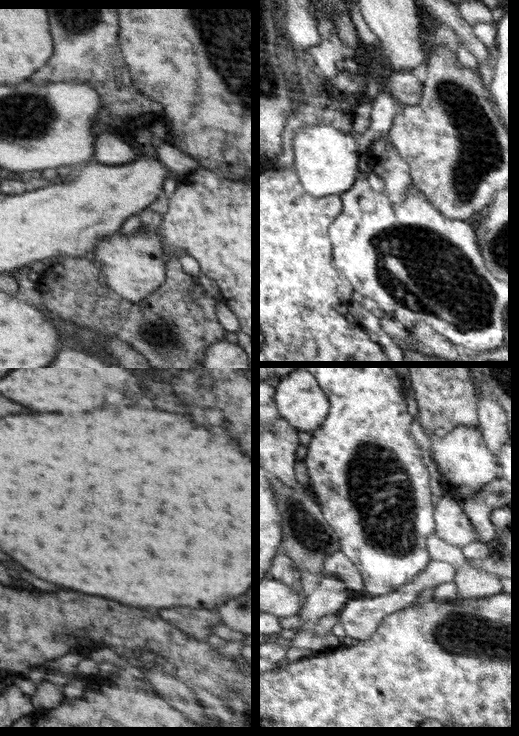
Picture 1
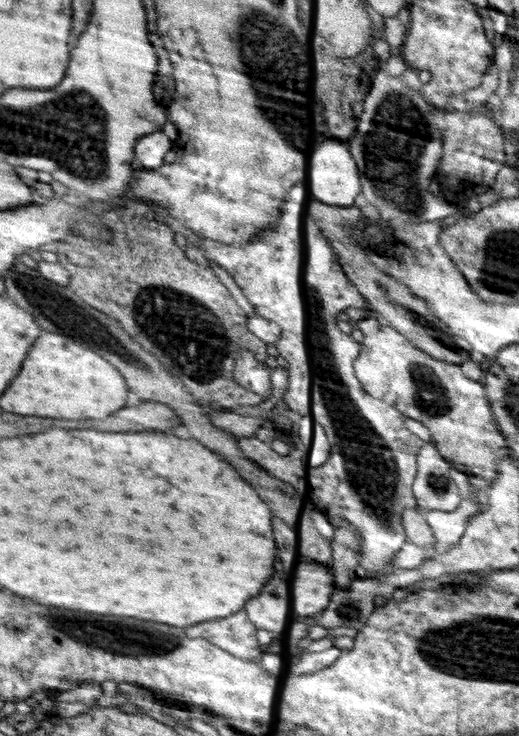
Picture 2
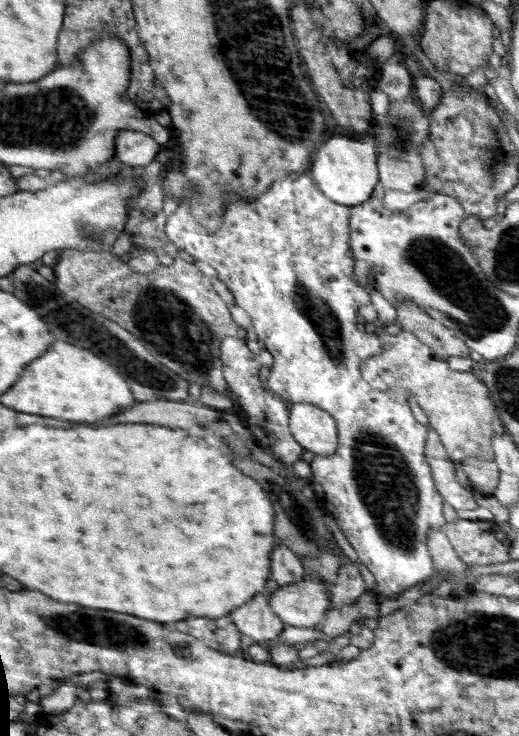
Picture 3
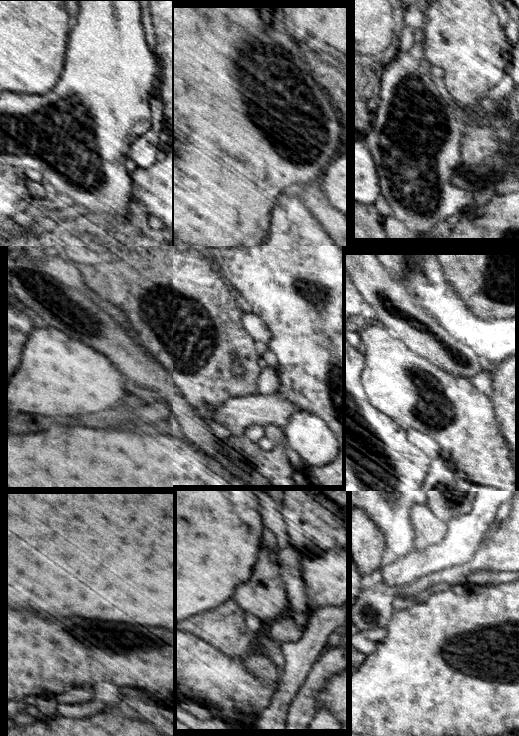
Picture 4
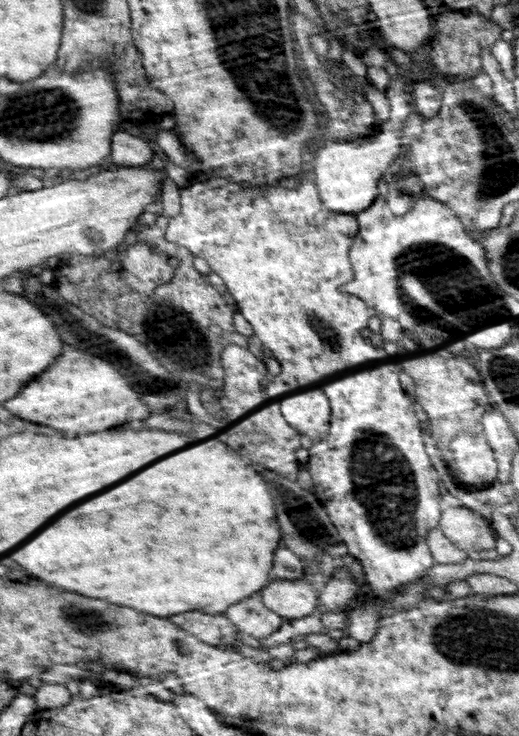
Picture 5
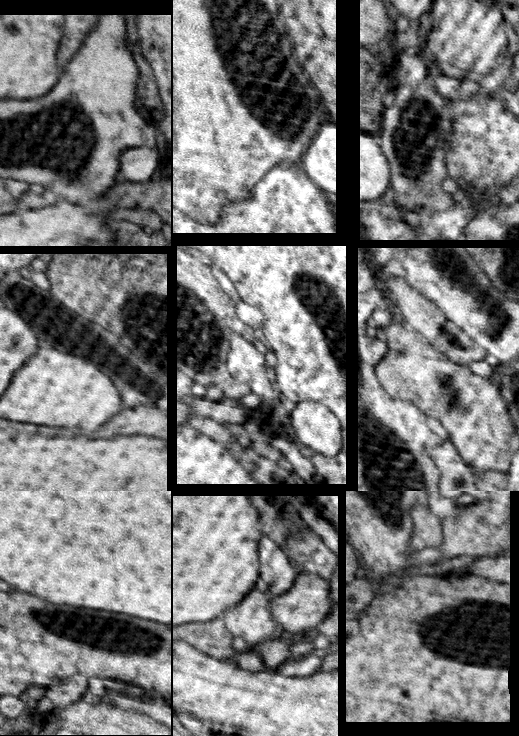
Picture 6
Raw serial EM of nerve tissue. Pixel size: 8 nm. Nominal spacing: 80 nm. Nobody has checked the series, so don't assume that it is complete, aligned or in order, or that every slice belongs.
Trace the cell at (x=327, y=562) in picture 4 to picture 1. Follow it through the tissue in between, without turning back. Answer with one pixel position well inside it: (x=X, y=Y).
(x=274, y=597)

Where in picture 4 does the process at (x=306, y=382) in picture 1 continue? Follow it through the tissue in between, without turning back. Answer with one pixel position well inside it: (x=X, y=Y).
(x=307, y=433)

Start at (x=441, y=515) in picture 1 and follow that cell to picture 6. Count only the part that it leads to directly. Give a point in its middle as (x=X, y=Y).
(x=482, y=529)

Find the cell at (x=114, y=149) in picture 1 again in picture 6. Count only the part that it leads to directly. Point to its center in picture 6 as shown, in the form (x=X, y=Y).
(x=139, y=164)

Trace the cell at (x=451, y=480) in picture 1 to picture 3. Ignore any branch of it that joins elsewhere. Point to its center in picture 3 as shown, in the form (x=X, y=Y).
(x=485, y=474)

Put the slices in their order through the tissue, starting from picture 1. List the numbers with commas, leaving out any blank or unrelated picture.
1, 5, 3, 6, 2, 4

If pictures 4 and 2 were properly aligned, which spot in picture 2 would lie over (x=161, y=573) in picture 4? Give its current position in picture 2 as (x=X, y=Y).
(x=163, y=571)

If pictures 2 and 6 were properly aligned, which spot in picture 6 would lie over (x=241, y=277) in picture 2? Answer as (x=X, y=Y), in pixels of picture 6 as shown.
(x=235, y=269)

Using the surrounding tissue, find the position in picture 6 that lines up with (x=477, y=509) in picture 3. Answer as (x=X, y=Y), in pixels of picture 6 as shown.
(x=467, y=495)

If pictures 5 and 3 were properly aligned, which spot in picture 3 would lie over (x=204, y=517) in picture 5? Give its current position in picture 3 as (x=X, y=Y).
(x=207, y=523)

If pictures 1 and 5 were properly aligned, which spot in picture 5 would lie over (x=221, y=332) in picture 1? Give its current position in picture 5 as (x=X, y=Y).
(x=235, y=335)

